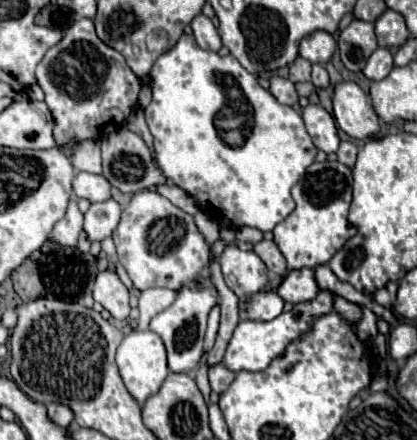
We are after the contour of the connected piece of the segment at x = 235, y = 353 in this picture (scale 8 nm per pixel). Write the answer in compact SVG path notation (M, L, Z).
M320 289L318 295L310 301L310 303L296 303L292 307L292 311L284 311L282 315L278 315L278 319L272 319L272 321L250 321L250 319L244 319L238 323L230 343L228 343L228 349L226 349L226 355L224 355L224 365L232 371L262 371L270 365L272 359L278 359L278 355L282 355L282 351L286 351L288 343L292 343L294 339L298 339L300 335L304 335L306 331L310 331L314 319L322 317L322 315L328 315L330 311L334 311L334 301L332 301L332 291L324 291Z

